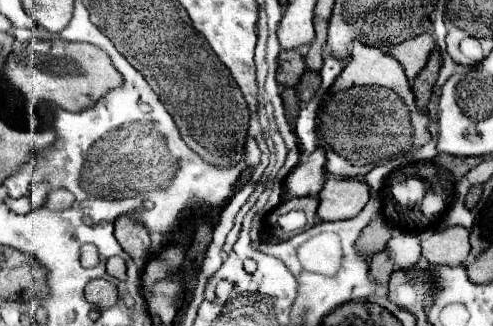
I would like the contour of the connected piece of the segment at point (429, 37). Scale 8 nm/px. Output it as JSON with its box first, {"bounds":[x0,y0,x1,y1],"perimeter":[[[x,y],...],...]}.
{"bounds":[391,34,435,82],"perimeter":[[[419,34],[417,38],[411,38],[407,42],[401,42],[397,46],[391,46],[391,56],[395,56],[409,78],[409,82],[421,72],[421,68],[427,64],[429,52],[435,48],[435,38],[433,34]]]}

